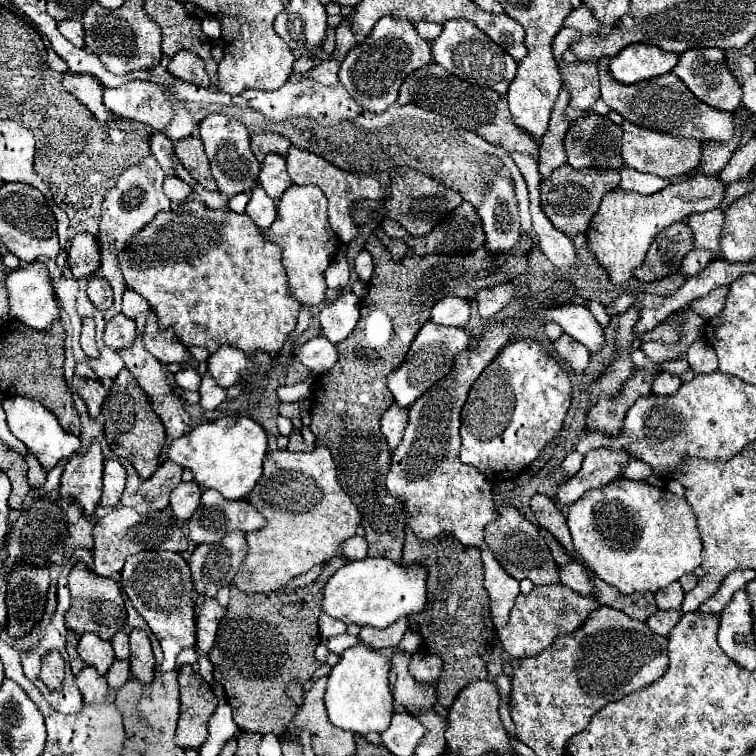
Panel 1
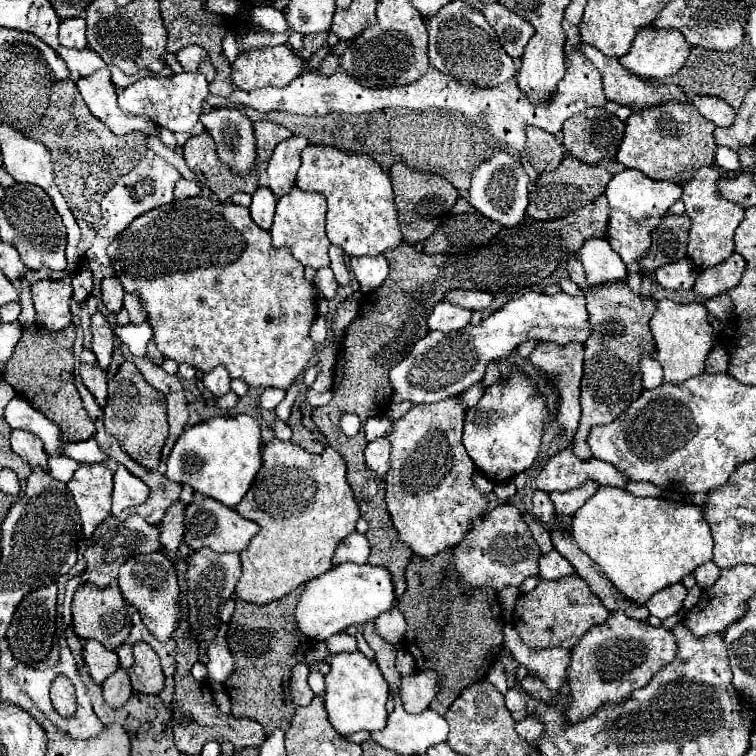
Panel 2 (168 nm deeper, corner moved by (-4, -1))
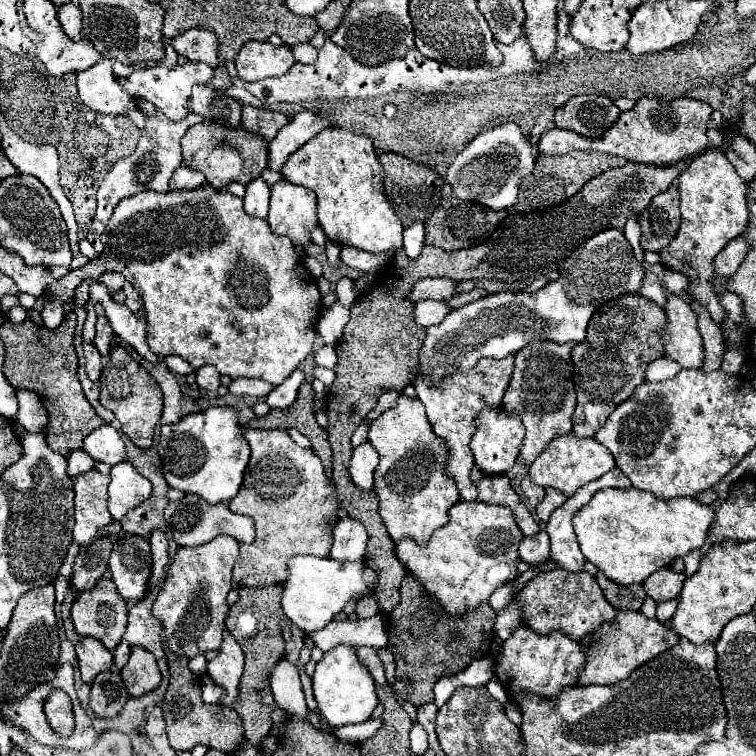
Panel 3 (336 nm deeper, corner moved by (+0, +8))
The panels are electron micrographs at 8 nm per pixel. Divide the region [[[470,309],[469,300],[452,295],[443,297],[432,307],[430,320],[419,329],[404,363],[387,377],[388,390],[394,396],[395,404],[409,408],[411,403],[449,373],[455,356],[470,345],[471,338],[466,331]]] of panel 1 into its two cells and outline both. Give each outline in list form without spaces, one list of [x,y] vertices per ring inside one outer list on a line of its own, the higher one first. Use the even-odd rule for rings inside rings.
[[[450,295],[436,302],[431,309],[430,320],[437,325],[466,329],[466,324],[470,320],[470,309],[469,300]]]
[[[428,320],[419,329],[415,340],[410,344],[410,350],[406,353],[404,363],[387,377],[388,390],[394,396],[395,404],[409,408],[411,403],[414,403],[423,393],[431,389],[438,380],[449,373],[455,356],[467,349],[470,341],[471,338],[465,328],[437,325],[432,320]]]

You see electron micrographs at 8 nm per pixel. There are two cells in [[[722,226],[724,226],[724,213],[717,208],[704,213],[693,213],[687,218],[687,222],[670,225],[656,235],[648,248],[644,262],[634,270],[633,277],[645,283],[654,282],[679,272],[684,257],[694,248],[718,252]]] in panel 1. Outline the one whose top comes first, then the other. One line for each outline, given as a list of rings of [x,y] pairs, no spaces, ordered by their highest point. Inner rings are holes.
[[[717,208],[704,213],[693,213],[687,218],[687,224],[692,228],[695,248],[700,250],[719,251],[719,238],[724,226],[724,213]]]
[[[687,222],[672,224],[656,235],[644,262],[634,270],[633,277],[649,283],[676,274],[684,257],[694,248],[694,235]]]

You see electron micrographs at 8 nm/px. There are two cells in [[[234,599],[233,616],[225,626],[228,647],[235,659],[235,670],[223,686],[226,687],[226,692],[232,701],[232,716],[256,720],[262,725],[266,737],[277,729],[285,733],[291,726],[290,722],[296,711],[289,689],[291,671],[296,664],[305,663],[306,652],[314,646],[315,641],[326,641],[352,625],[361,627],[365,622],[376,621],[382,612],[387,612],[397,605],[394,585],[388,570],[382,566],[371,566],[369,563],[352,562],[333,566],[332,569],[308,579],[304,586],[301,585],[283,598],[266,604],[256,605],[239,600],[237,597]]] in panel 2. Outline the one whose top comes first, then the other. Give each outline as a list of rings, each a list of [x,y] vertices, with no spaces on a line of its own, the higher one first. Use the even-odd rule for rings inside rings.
[[[369,563],[339,564],[308,579],[304,585],[295,610],[297,630],[315,641],[326,641],[349,626],[361,627],[365,622],[376,621],[382,612],[387,612],[396,605],[392,578],[384,567],[371,566]]]
[[[303,585],[283,598],[262,605],[235,599],[235,610],[227,627],[228,647],[235,659],[235,670],[223,686],[232,701],[232,716],[256,720],[265,736],[273,730],[287,732],[296,706],[292,702],[289,684],[293,666],[305,663],[306,652],[315,639],[305,637],[297,630],[295,610],[303,592]]]

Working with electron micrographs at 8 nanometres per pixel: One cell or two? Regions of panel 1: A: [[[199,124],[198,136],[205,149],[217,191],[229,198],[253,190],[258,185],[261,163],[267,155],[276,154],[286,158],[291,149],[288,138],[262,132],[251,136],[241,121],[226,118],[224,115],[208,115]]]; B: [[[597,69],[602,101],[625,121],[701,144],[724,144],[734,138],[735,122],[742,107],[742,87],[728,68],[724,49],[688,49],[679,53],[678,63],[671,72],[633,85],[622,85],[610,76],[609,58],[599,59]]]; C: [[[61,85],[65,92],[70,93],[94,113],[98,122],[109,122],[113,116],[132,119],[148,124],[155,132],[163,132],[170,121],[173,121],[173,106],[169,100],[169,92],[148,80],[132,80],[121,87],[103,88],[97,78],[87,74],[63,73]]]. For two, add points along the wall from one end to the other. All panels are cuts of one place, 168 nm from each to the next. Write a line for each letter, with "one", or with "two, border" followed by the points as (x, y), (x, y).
A: two, border (251, 136), (250, 148), (260, 163)
B: two, border (671, 73), (675, 74), (703, 102), (727, 111), (738, 110)
C: two, border (103, 88), (102, 103), (113, 115)

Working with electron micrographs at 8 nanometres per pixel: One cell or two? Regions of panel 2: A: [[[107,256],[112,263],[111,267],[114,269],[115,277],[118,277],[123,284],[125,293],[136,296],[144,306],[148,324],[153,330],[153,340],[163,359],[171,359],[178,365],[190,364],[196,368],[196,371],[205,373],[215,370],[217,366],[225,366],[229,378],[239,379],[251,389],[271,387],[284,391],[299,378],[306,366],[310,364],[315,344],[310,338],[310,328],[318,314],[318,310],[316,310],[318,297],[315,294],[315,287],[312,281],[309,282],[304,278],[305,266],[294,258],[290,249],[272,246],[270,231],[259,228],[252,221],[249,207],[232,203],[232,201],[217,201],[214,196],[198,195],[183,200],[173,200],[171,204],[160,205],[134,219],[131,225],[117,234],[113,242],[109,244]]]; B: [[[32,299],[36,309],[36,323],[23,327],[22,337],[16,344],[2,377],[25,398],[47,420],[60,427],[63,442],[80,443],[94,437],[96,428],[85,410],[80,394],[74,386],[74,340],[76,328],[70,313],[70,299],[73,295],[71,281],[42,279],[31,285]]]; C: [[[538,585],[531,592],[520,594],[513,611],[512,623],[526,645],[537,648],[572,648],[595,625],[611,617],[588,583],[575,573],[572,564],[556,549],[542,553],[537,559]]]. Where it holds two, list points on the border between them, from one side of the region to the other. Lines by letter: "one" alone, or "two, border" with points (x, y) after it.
A: one
B: two, border (36, 323), (52, 330), (62, 329), (69, 325)
C: two, border (575, 573), (556, 579), (539, 579)

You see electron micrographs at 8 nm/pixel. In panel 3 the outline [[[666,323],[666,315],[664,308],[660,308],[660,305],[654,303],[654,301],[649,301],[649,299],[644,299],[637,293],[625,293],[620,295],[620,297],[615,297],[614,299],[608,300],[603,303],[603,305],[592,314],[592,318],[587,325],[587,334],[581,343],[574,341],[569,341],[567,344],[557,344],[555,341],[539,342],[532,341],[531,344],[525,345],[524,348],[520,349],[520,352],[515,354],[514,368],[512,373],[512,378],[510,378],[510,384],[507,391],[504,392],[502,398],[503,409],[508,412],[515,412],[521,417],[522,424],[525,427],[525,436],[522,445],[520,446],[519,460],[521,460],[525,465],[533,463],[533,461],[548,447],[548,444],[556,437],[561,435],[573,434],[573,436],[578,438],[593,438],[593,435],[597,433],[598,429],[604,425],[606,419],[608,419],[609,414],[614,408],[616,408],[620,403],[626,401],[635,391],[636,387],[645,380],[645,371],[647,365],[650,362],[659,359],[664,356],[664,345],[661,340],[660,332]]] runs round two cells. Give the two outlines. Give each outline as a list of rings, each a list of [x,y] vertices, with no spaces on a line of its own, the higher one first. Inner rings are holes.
[[[637,293],[608,300],[592,314],[587,334],[572,349],[573,380],[577,394],[571,434],[593,438],[614,408],[626,401],[645,380],[650,362],[664,356],[660,332],[666,323],[664,308]]]
[[[532,341],[515,354],[512,378],[501,405],[506,411],[518,414],[524,424],[525,436],[519,449],[519,460],[525,465],[530,466],[556,437],[572,432],[572,418],[577,407],[571,359],[574,347],[574,341],[567,344]]]

